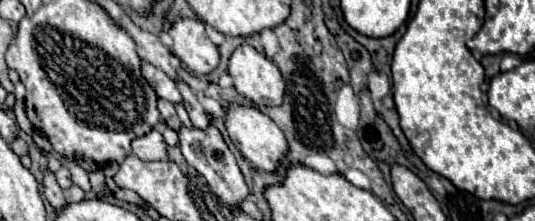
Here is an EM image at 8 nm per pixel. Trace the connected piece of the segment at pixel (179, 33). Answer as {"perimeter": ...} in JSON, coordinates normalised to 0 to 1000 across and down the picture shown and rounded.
{"perimeter":[[[336,86],[314,140],[325,204],[325,249],[366,339],[400,330],[411,285],[407,213],[385,167],[385,131],[378,95],[366,86]]]}

